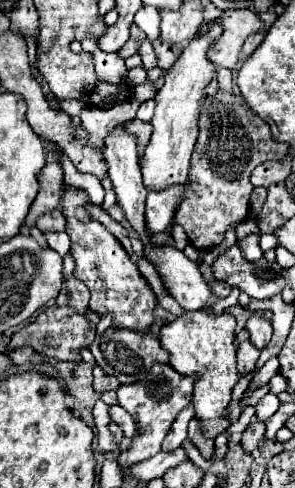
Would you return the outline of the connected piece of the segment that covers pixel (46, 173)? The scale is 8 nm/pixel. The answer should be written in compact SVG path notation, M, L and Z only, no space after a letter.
M46 150L46 166L40 170L40 192L36 200L32 202L32 208L26 216L26 226L34 226L36 218L44 212L52 212L60 204L62 190L64 190L64 180L62 180L62 166L60 166L60 156Z

